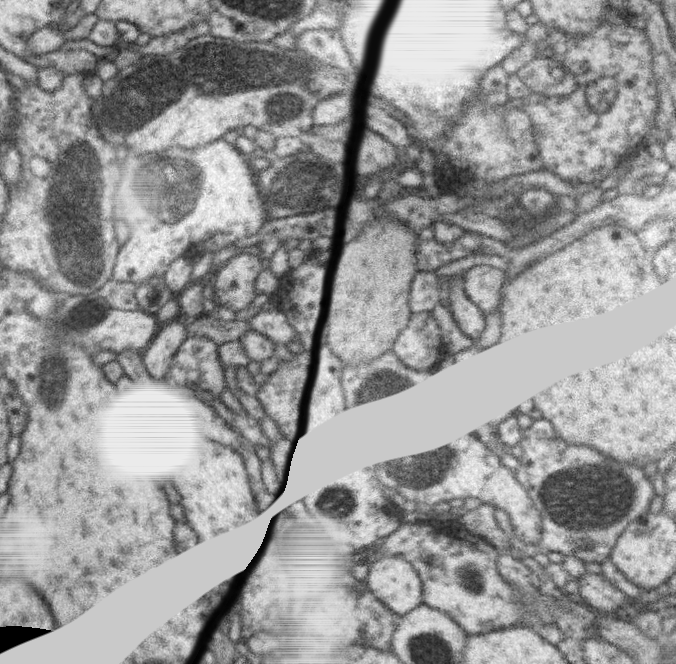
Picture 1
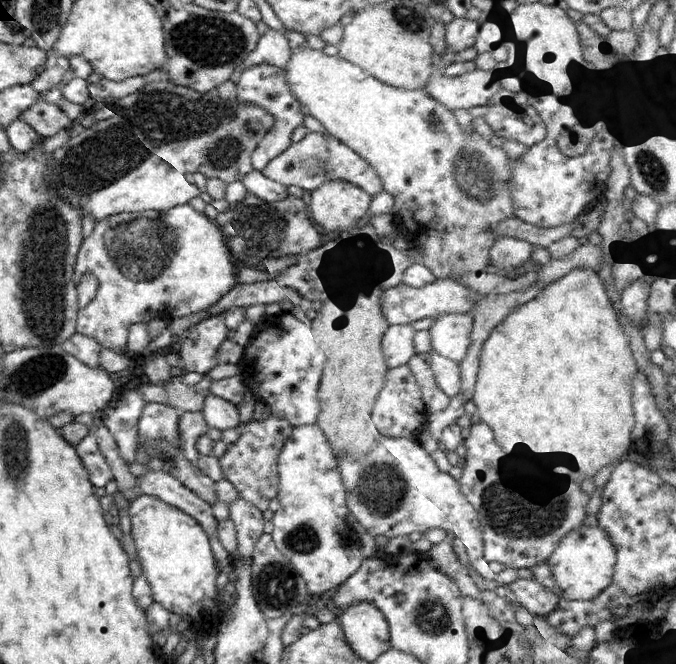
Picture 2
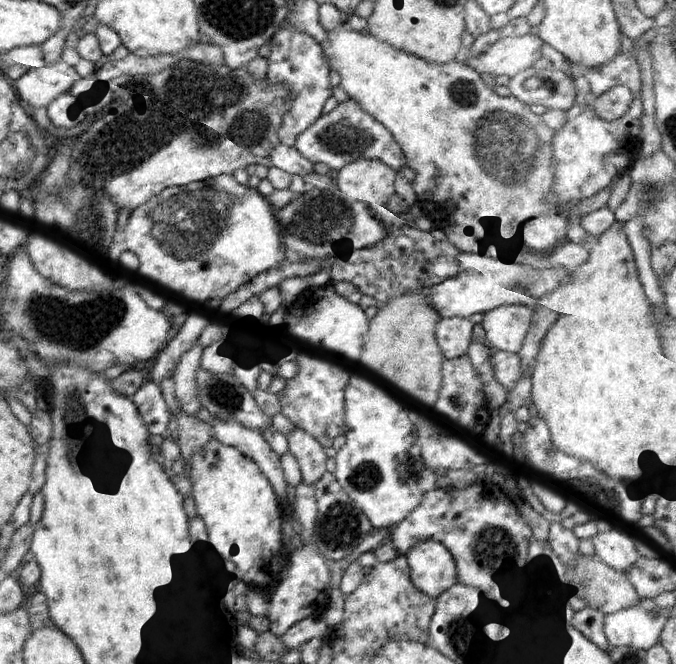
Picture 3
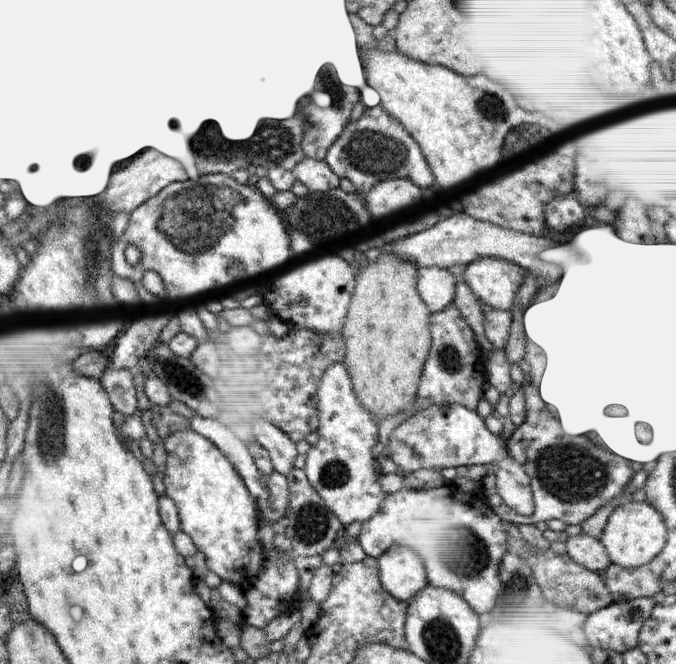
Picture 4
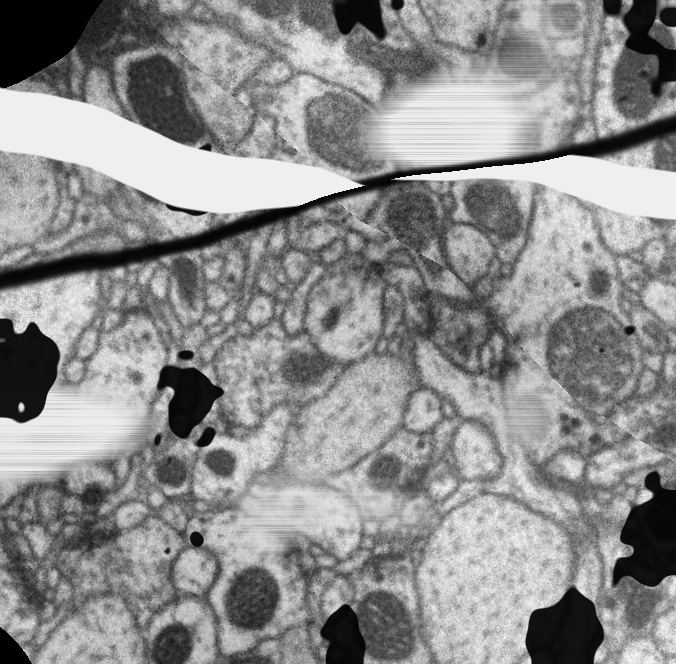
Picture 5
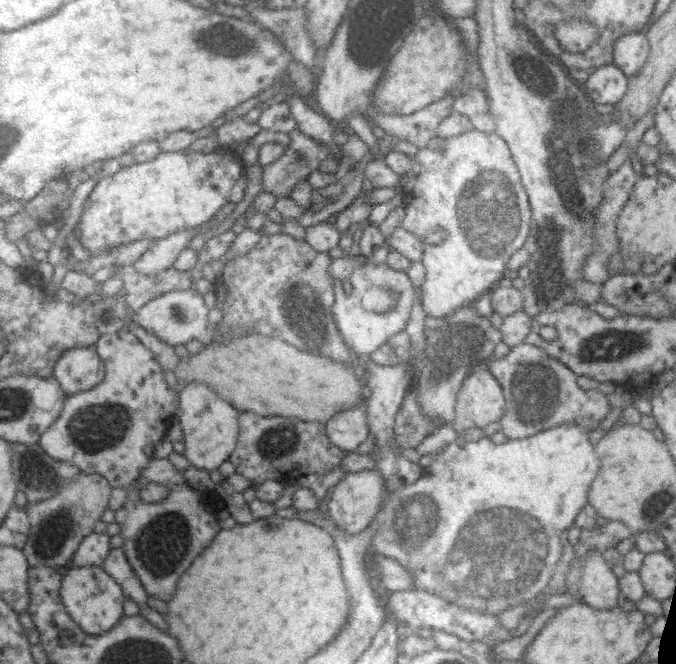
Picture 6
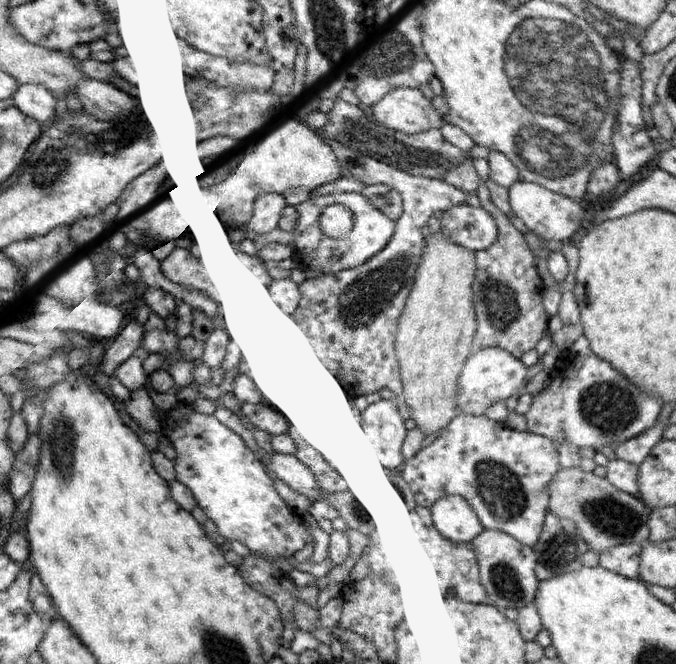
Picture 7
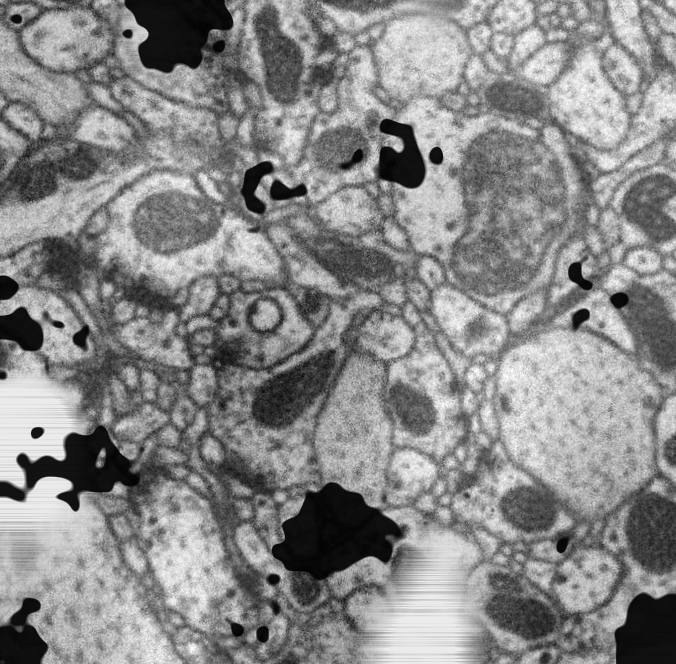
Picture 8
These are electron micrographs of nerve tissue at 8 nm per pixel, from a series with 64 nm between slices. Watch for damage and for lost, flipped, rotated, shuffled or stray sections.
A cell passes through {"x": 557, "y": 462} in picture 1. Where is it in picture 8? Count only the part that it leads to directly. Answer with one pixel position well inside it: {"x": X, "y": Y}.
{"x": 501, "y": 497}

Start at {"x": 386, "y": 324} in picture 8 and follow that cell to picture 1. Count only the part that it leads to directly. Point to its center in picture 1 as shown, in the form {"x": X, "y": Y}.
{"x": 425, "y": 293}

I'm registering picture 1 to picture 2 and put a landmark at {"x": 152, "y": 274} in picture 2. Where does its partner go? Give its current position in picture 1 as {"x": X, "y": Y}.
{"x": 187, "y": 213}

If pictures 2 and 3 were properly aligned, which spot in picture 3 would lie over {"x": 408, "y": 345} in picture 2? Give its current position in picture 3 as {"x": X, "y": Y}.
{"x": 466, "y": 338}

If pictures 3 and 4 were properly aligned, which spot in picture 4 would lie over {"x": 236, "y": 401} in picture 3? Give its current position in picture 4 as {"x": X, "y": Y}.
{"x": 202, "y": 391}

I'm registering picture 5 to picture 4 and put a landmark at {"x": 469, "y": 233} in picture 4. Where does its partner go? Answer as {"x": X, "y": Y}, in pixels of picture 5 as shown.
{"x": 488, "y": 406}

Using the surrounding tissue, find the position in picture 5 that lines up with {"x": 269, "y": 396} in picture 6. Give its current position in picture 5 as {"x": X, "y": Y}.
{"x": 340, "y": 452}

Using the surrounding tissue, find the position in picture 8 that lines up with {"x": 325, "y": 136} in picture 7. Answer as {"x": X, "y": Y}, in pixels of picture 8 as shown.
{"x": 270, "y": 232}

